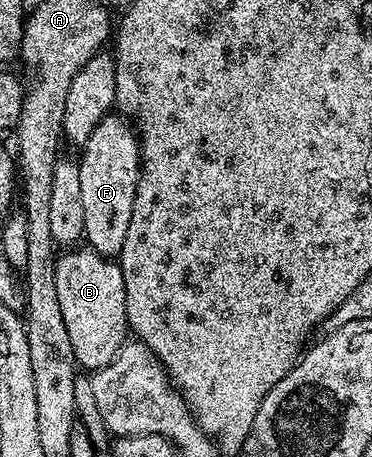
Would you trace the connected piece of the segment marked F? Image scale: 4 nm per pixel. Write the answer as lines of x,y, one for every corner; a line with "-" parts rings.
112,112
93,128
93,136
81,147
77,161
81,172
81,200
85,207
86,245
103,257
114,259
125,244
129,216
139,179
139,135
128,119

